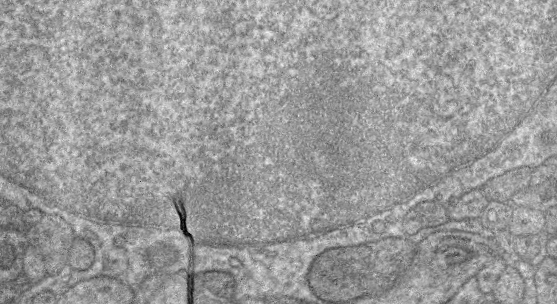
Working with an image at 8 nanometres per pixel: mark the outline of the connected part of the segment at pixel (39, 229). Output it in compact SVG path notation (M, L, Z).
M44 214L37 224L27 226L25 233L29 244L42 255L47 275L57 275L67 264L76 238L70 225L58 215Z

